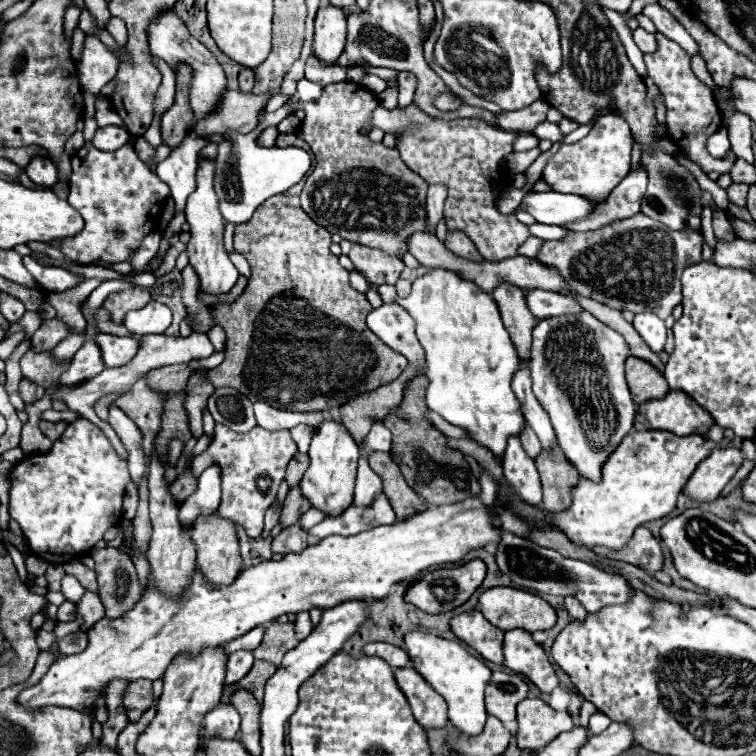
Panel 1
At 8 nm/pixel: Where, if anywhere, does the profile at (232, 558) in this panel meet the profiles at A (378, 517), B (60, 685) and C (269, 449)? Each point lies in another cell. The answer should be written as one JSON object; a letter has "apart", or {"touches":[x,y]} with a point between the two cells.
{"A":"apart","B":{"touches":[217,584]},"C":{"touches":[226,520]}}

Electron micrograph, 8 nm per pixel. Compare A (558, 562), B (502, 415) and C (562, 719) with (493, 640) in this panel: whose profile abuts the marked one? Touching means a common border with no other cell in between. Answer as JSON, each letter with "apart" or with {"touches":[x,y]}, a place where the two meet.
{"A":"apart","B":"apart","C":"apart"}

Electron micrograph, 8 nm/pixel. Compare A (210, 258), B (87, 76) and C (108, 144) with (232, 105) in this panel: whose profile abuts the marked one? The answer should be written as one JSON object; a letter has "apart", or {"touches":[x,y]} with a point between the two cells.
{"A":"apart","B":"apart","C":"apart"}

